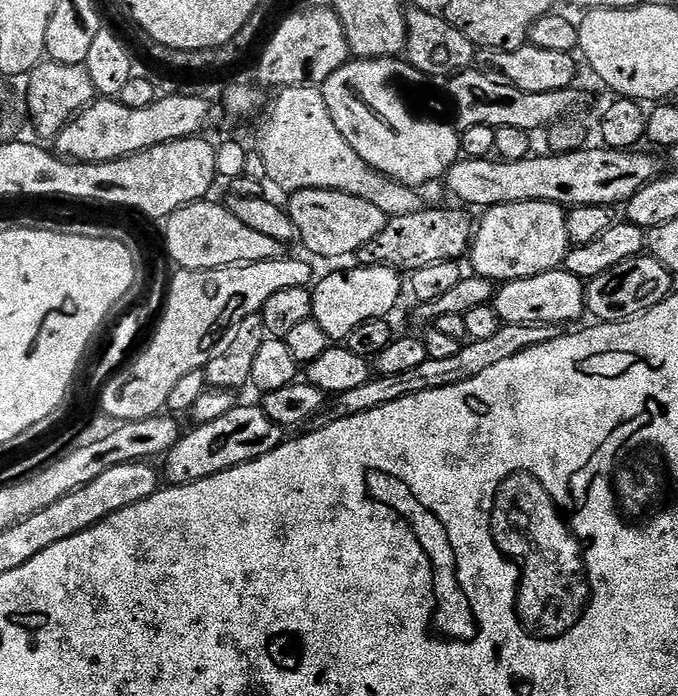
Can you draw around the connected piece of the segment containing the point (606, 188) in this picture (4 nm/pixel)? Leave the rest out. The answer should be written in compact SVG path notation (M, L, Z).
M603 146L586 148L551 154L552 156L533 154L527 160L518 162L497 159L496 164L491 164L493 161L488 158L461 158L443 176L442 184L461 200L461 205L473 204L479 210L531 200L549 200L555 204L581 208L591 204L623 205L635 192L642 190L642 186L661 175L659 162L654 157L647 156L644 150L621 150Z

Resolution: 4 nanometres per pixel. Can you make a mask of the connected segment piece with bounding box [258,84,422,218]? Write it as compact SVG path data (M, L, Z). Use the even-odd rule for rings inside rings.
M303 84L297 88L282 88L275 93L276 101L272 104L272 113L260 132L260 144L258 150L262 154L262 163L266 166L268 175L267 183L281 188L284 194L291 194L298 190L314 190L315 188L329 188L335 192L345 192L358 198L366 198L366 202L374 202L378 210L382 210L387 216L401 216L402 214L414 214L422 207L419 191L413 190L407 184L398 184L388 176L383 176L376 169L370 167L362 158L358 158L354 146L346 138L342 138L338 127L326 108L326 99L323 98L321 89L316 86Z

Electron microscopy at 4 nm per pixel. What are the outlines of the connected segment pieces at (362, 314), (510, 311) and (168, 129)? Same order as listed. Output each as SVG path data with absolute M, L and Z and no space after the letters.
M373 263L353 267L345 272L332 272L321 280L319 277L312 288L312 319L326 330L332 342L347 341L349 334L366 322L391 317L400 300L401 273L397 269Z
M557 270L538 274L521 280L501 283L494 292L494 307L501 325L505 324L547 324L565 326L571 320L585 315L584 289L585 281L574 274Z
M161 95L142 110L130 110L116 98L100 98L73 116L54 139L54 148L59 155L81 164L101 164L166 142L199 137L207 124L208 104L200 96Z

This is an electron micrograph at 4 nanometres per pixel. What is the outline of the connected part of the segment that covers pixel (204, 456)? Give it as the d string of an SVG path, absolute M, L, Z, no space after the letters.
M241 403L234 410L230 410L230 414L217 418L215 422L197 424L189 429L189 432L187 429L181 435L177 444L166 453L162 460L163 479L172 486L202 482L202 478L210 478L234 466L254 462L273 452L286 439L285 429L280 428L278 422L272 421L259 403Z

